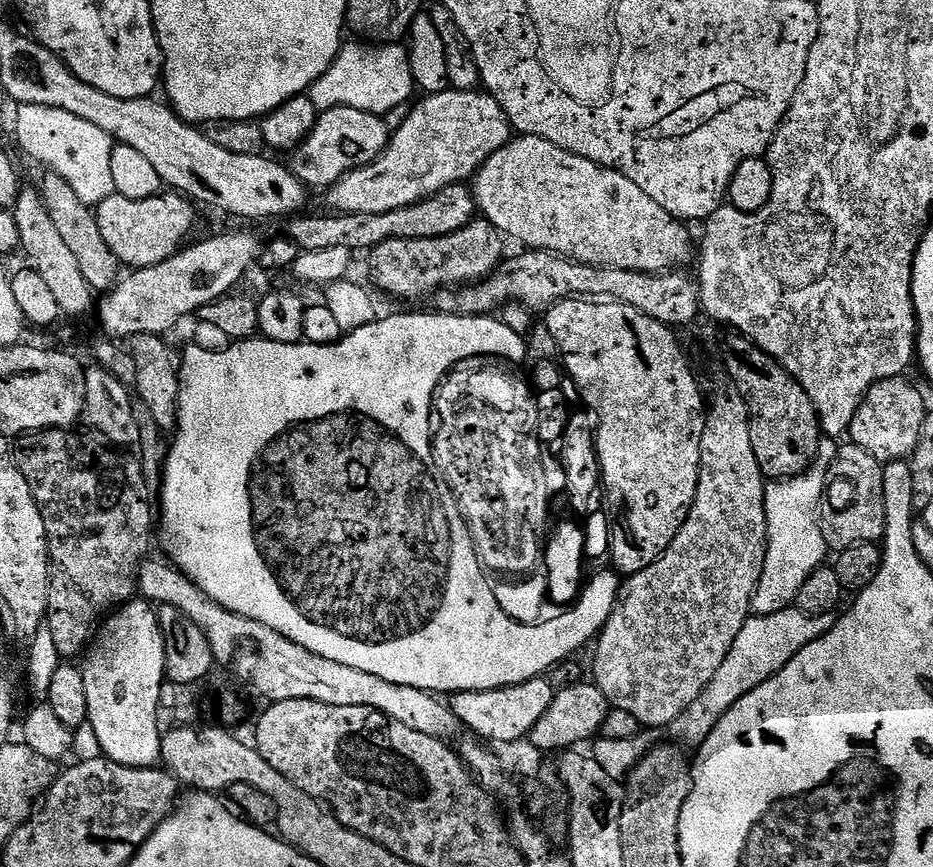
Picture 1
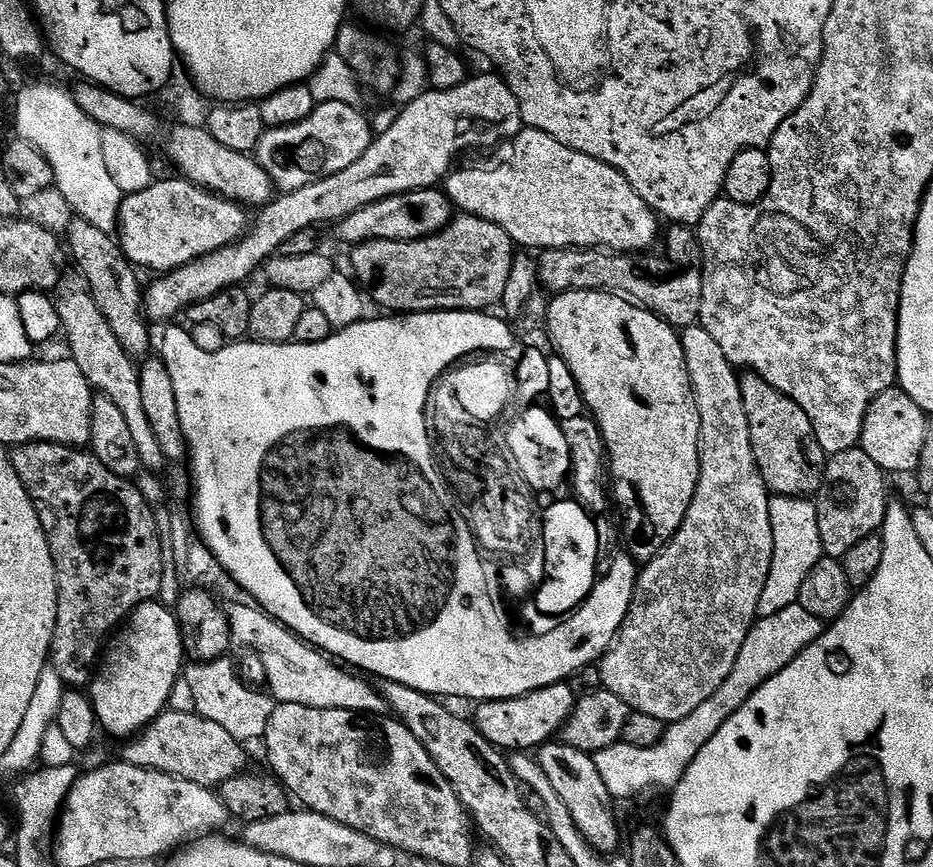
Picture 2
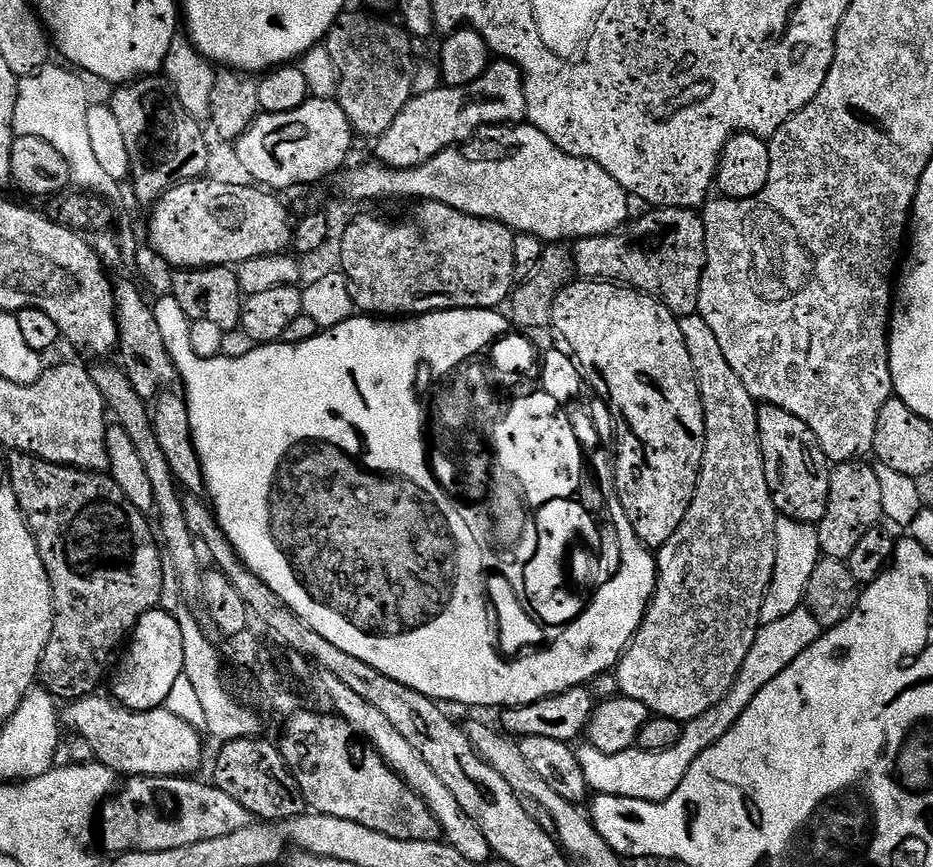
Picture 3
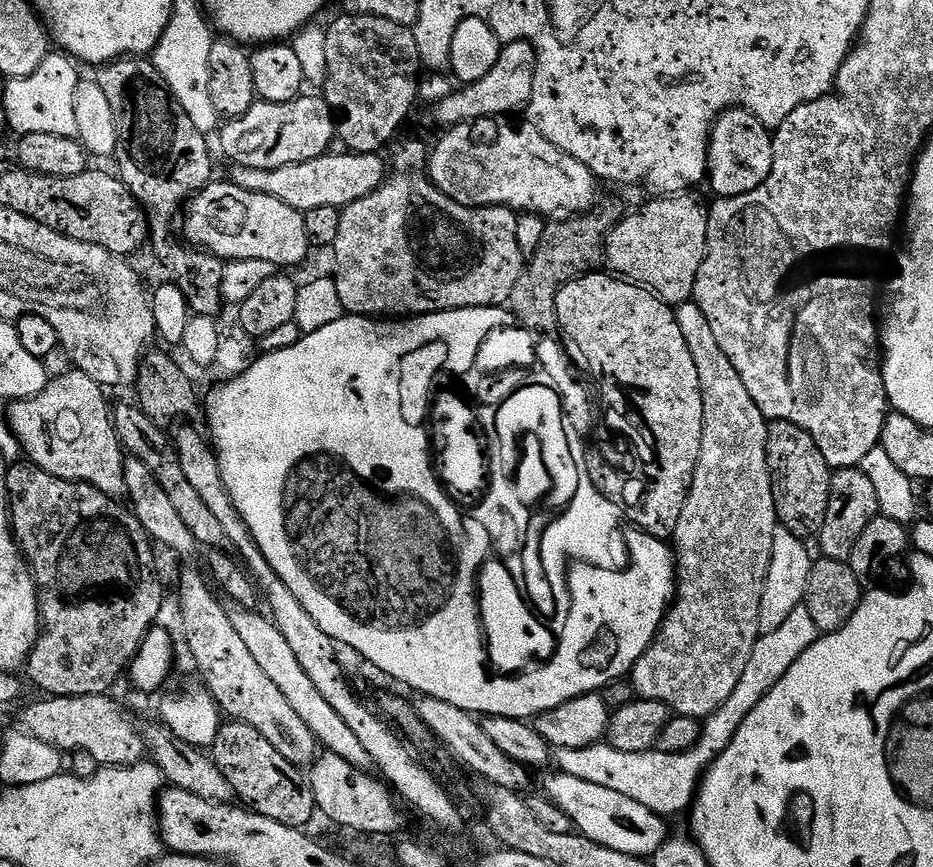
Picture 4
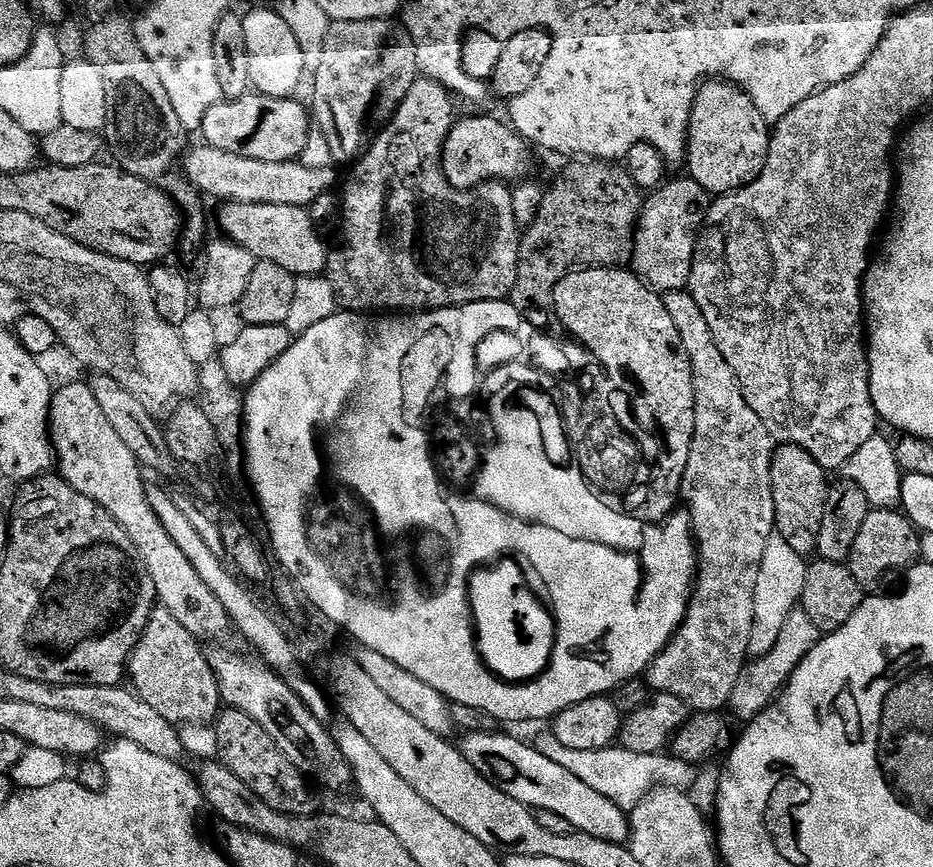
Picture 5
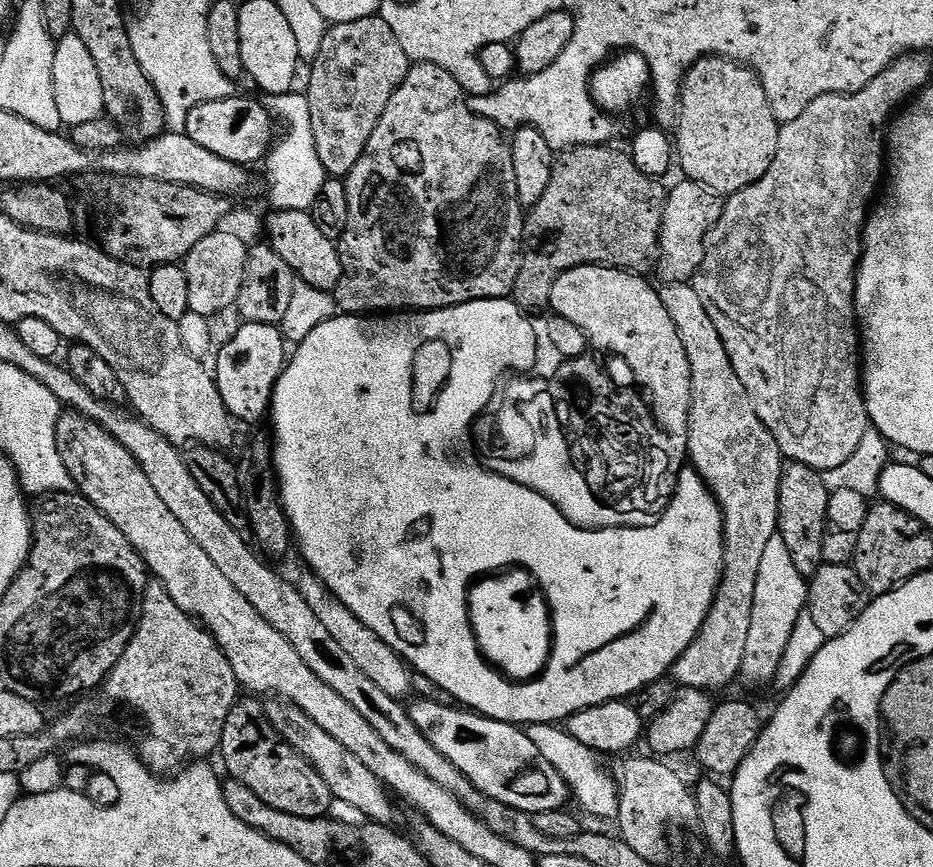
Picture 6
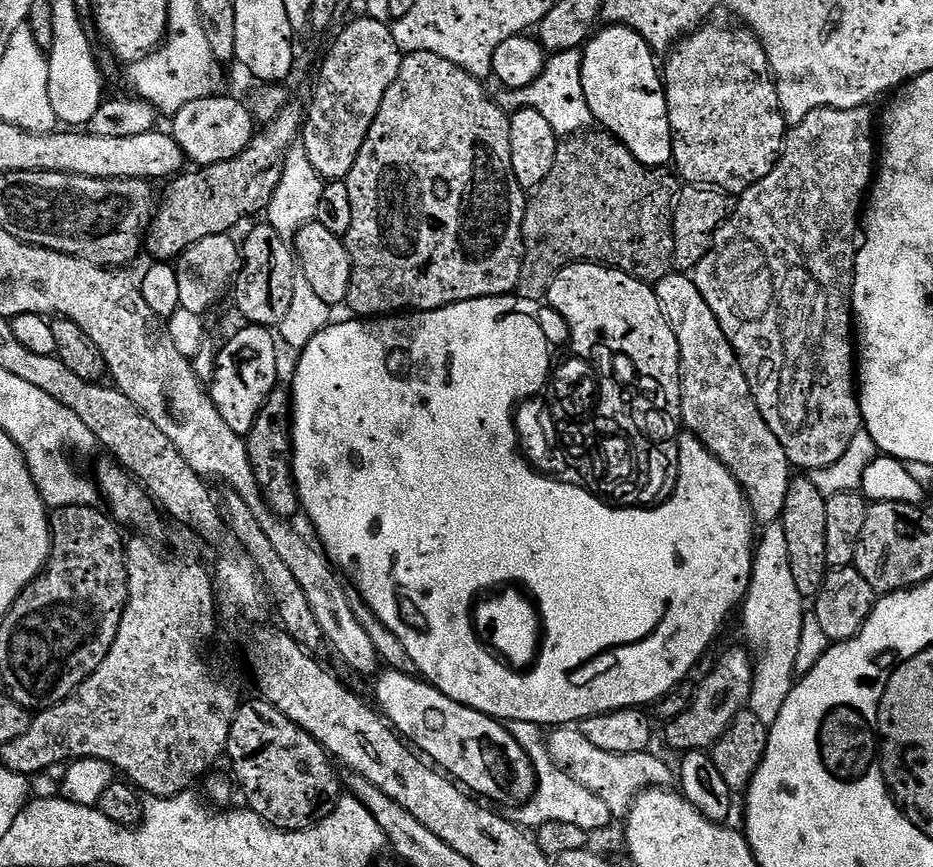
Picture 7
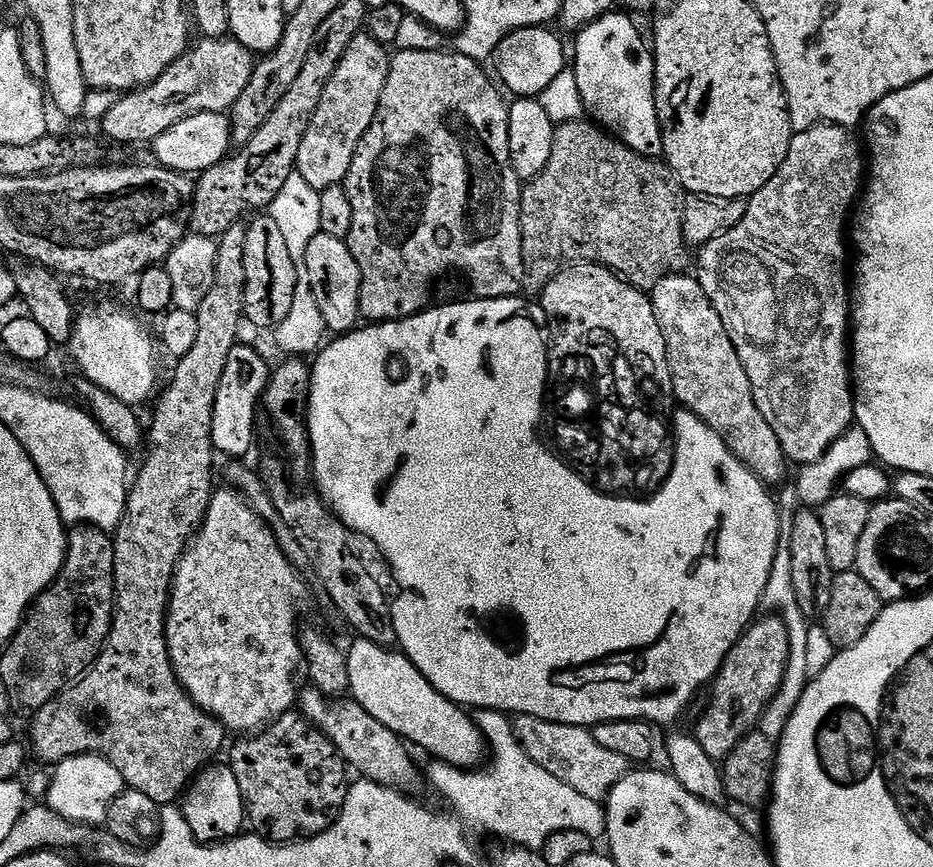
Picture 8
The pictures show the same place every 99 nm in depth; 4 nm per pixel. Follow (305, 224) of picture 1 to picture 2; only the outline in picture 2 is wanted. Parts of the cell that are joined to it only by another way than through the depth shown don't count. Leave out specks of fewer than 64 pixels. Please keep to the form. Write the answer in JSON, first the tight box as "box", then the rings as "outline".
{"box":[334,187,454,246],"outline":[[[439,187],[423,188],[394,194],[370,206],[362,206],[362,210],[354,210],[354,214],[346,214],[346,218],[338,221],[334,231],[337,238],[348,244],[347,246],[365,244],[371,240],[414,242],[440,232],[447,224],[452,223],[453,219],[454,205],[447,192]]]}

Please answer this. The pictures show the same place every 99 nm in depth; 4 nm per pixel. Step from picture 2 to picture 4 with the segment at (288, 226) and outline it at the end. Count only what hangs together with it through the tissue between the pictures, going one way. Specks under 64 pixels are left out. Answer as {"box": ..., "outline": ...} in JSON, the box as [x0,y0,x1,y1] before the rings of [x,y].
{"box":[431,40,536,126],"outline":[[[515,40],[504,44],[498,54],[498,62],[490,69],[490,74],[473,84],[457,87],[449,96],[437,101],[431,109],[432,116],[443,126],[455,126],[465,122],[481,120],[487,116],[508,116],[525,111],[534,94],[534,74],[536,73],[536,51],[530,42]]]}

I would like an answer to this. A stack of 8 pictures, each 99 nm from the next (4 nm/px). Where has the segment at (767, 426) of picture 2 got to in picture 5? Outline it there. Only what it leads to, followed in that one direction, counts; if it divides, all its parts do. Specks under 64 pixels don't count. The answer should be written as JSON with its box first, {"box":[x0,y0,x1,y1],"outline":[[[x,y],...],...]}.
{"box":[772,444,830,558],"outline":[[[780,444],[772,454],[772,489],[776,511],[776,532],[798,554],[808,558],[818,546],[818,534],[822,530],[822,514],[826,514],[826,502],[830,487],[829,473],[810,453],[797,444]]]}

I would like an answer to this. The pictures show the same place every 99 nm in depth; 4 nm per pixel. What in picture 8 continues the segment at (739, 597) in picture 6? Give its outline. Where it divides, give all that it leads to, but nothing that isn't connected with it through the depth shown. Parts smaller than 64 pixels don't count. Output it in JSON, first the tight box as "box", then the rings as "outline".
{"box":[650,274,790,486],"outline":[[[677,274],[662,278],[658,286],[650,290],[650,299],[658,322],[662,326],[662,334],[666,338],[668,351],[668,369],[672,375],[670,392],[673,397],[681,400],[687,411],[694,413],[706,426],[710,426],[726,442],[726,446],[737,458],[748,466],[753,474],[769,486],[780,484],[790,469],[790,461],[785,456],[778,442],[778,434],[762,418],[762,410],[754,402],[754,394],[750,386],[750,378],[746,378],[746,370],[736,353],[734,342],[726,334],[726,326],[722,326],[722,318],[718,318],[718,310],[706,298],[706,290],[702,290],[699,280],[692,274]]]}

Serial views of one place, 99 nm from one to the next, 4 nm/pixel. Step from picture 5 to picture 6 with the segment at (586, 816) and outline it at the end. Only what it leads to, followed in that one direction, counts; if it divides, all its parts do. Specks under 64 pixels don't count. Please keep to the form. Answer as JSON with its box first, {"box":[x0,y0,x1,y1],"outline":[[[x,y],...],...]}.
{"box":[410,699,570,814],"outline":[[[417,699],[415,703],[416,705],[411,705],[410,715],[414,726],[422,730],[422,738],[426,738],[426,742],[430,742],[430,746],[434,746],[434,750],[438,750],[442,758],[454,762],[456,769],[483,796],[529,814],[542,810],[558,810],[567,805],[567,800],[570,800],[567,782],[562,778],[562,774],[558,774],[558,770],[554,770],[554,766],[550,766],[550,762],[546,762],[546,758],[542,758],[538,746],[534,746],[534,742],[523,727],[507,724],[501,720],[492,720],[488,716],[480,715],[479,712],[463,710],[458,706],[450,709],[446,706],[436,706],[429,700],[422,699]]]}

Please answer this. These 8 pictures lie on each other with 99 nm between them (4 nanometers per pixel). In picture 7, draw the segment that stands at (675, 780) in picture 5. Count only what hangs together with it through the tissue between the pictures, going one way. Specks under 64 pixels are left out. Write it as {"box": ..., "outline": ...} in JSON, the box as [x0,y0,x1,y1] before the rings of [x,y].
{"box":[510,720,614,834],"outline":[[[521,720],[511,721],[510,731],[515,740],[529,742],[532,740],[533,748],[530,748],[532,767],[536,769],[536,792],[532,799],[526,804],[521,804],[515,809],[515,823],[528,830],[535,830],[546,822],[570,822],[573,826],[582,826],[589,834],[596,834],[599,828],[604,828],[614,820],[610,806],[602,802],[598,794],[586,790],[578,781],[572,779],[569,773],[565,772],[559,764],[553,760],[548,752],[546,744],[546,732],[539,724],[522,722]]]}

